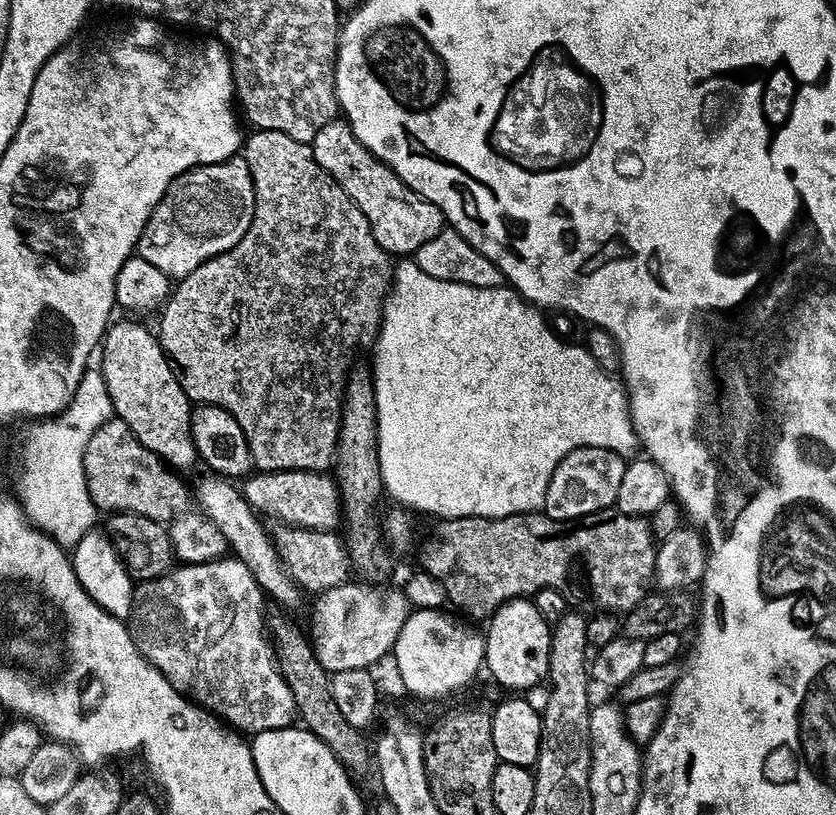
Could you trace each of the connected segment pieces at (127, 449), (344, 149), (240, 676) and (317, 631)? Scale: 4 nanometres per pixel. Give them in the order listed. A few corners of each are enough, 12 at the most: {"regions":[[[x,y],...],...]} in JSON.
{"regions":[[[107,420],[84,452],[90,498],[105,513],[171,522],[190,488]],[[354,137],[311,146],[366,214],[378,246],[411,257],[445,227]],[[241,560],[135,585],[128,633],[244,734],[291,728]],[[349,582],[315,597],[310,643],[329,674],[371,669],[392,608]]]}

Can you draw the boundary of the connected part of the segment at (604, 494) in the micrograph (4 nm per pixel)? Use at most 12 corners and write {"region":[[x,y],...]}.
{"region":[[576,449],[544,488],[544,515],[581,520],[611,509],[625,467]]}

